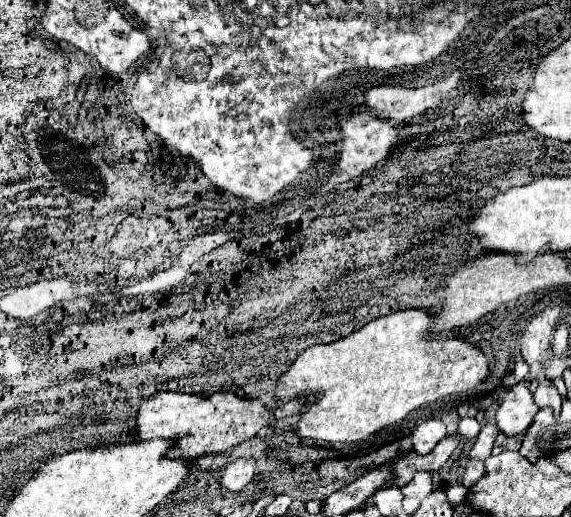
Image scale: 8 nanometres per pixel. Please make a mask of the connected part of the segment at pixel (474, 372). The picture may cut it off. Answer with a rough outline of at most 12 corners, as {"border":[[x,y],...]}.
{"border":[[396,311],[308,347],[276,399],[292,431],[358,443],[480,385],[484,353]]}

